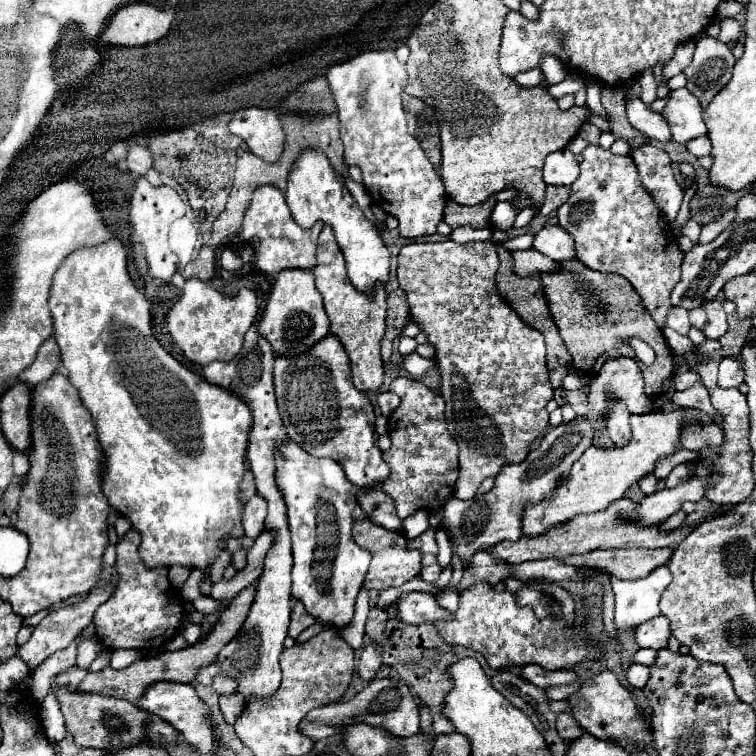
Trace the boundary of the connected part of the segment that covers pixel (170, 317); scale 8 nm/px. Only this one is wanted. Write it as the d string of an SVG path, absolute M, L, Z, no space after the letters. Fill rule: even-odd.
M199 278L185 280L185 286L181 290L181 298L171 298L173 306L169 312L163 312L163 322L155 320L151 314L151 330L159 334L159 326L165 328L173 338L173 342L183 350L185 358L207 366L209 362L223 360L229 362L243 346L243 336L249 330L249 326L255 320L257 314L257 296L249 288L241 288L235 296L223 296L215 288L211 288L207 282Z

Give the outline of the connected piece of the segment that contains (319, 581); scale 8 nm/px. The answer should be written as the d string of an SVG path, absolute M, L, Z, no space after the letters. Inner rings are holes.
M291 440L275 446L275 466L275 482L287 506L289 532L293 542L293 596L301 600L307 612L313 614L321 624L331 622L335 628L341 628L353 618L355 598L371 562L371 554L357 546L351 536L353 510L357 506L355 496L351 494L353 484L345 478L343 466L339 462L335 462L333 458L315 458Z

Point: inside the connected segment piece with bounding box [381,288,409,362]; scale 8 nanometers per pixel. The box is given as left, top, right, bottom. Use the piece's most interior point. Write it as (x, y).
(397, 310)

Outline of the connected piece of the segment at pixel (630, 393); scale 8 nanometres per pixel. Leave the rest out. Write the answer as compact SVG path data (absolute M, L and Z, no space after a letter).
M609 358L601 366L599 374L593 376L589 402L597 416L605 414L609 398L621 398L631 414L643 414L647 410L653 410L653 400L645 394L641 370L633 358Z

